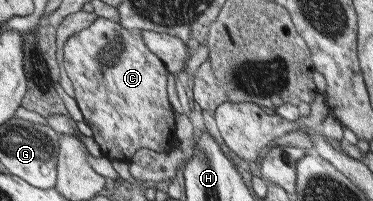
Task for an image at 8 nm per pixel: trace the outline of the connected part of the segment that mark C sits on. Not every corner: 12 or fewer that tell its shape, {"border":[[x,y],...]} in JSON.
{"border":[[98,19],[63,68],[103,158],[175,148],[168,67]]}

